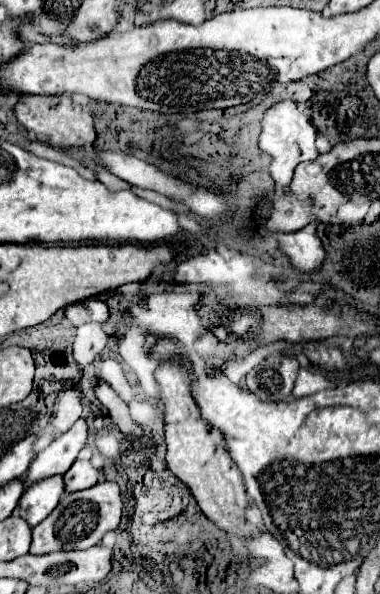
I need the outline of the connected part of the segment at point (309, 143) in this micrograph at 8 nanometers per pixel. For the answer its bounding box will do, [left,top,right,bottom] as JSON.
[260,100,318,190]

